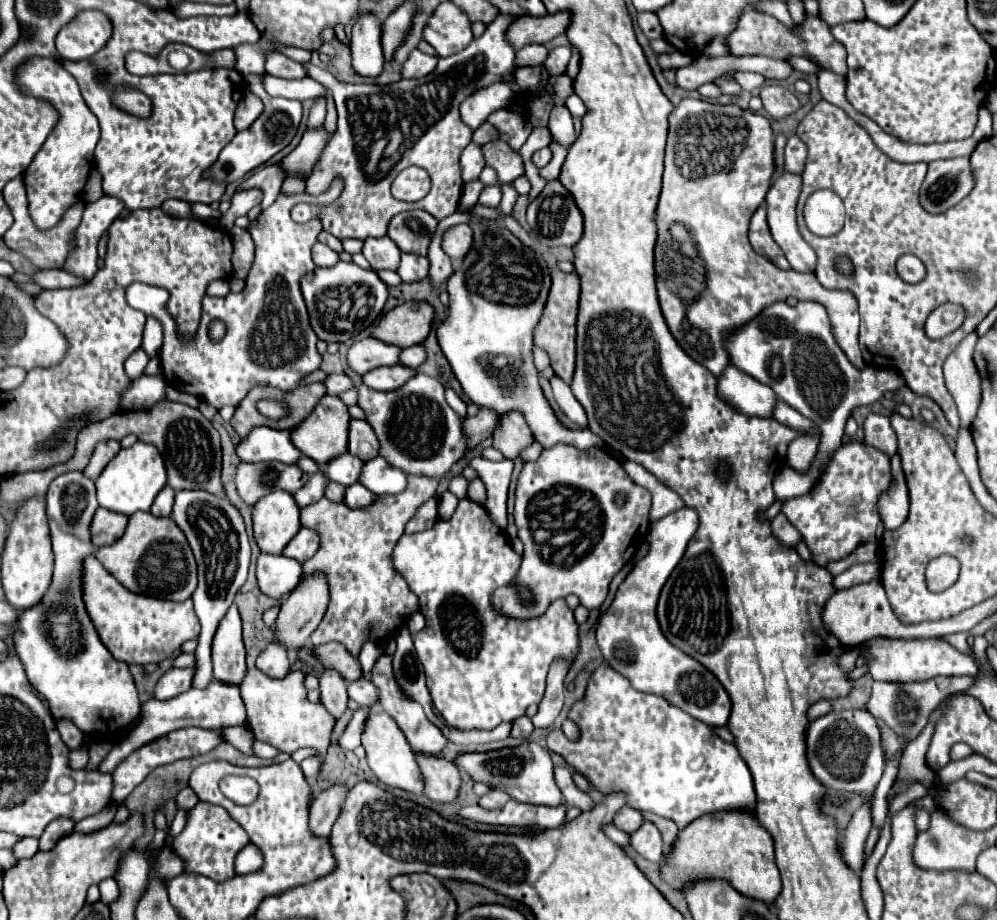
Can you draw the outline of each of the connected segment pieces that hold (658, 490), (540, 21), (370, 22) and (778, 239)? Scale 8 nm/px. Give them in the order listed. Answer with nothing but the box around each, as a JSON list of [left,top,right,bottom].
[[623,461,683,521],[507,13,569,51],[351,13,385,75],[765,171,815,273]]

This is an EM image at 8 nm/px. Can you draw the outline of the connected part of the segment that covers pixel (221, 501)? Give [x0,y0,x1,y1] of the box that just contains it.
[171,491,251,687]

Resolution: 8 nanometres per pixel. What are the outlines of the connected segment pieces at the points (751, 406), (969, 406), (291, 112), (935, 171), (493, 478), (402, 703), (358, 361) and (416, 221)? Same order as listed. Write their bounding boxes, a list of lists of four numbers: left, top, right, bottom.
[[717,365,777,417],[943,333,981,427],[203,95,301,183],[919,157,973,213],[468,456,514,529],[371,655,447,757],[347,337,401,375],[387,211,437,255]]

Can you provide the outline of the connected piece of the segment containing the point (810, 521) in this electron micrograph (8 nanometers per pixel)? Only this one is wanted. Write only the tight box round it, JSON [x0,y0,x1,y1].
[781,441,889,567]

